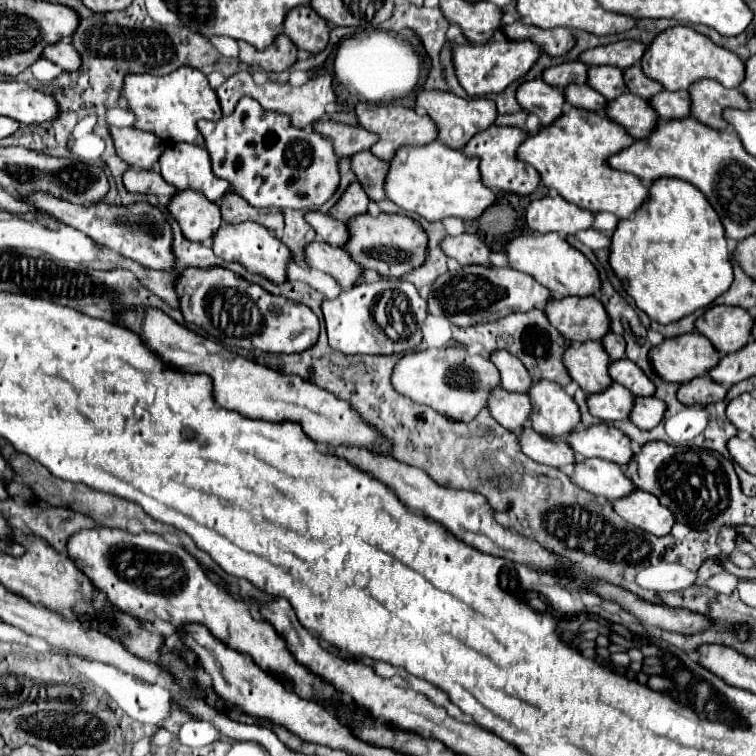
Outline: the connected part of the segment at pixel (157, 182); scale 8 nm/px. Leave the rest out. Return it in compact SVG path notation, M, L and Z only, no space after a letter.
M128 169L124 173L124 185L128 191L132 193L146 193L146 195L158 195L158 197L174 197L176 195L176 187L172 187L170 183L164 181L164 177L160 175L158 169Z

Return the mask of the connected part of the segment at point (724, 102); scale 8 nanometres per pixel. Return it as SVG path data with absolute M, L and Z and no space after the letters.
M702 79L690 85L692 95L692 115L712 127L712 129L726 129L728 123L722 117L724 109L750 109L748 99L740 89L724 89L724 85L716 83L714 79Z

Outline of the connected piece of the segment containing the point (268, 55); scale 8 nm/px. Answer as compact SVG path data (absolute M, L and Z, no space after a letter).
M284 33L264 51L258 51L244 41L238 41L238 45L240 45L240 61L252 67L260 67L264 71L276 71L276 73L288 71L298 59L296 45Z

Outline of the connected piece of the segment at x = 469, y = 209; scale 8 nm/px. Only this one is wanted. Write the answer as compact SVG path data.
M440 141L422 147L402 147L392 159L386 175L386 197L398 207L418 213L426 221L442 221L446 217L474 221L498 199L496 193L482 183L478 165L478 157L468 157L464 151L450 149Z

